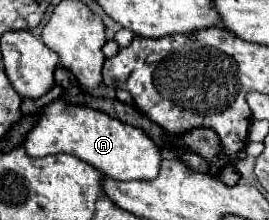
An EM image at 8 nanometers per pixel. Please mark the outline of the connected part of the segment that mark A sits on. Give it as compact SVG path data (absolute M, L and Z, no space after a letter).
M61 99L43 109L37 125L25 137L25 151L31 157L45 157L55 153L77 155L81 161L93 165L111 179L155 179L161 167L161 151L143 129L125 125L103 111L69 105Z

